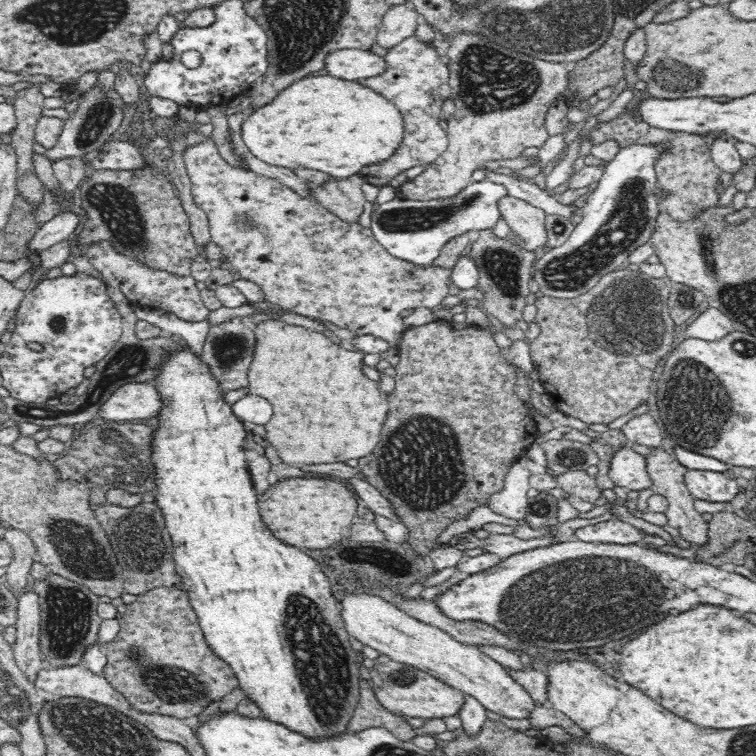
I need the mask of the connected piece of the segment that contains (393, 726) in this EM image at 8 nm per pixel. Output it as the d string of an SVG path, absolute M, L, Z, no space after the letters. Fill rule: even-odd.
M361 679L359 692L358 706L354 708L348 722L349 732L362 732L366 728L378 727L388 729L397 737L416 736L416 730L406 722L405 717L390 712L380 704L370 682Z

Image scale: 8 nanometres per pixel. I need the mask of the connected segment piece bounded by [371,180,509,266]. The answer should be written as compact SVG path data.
M474 181L456 197L448 199L414 201L395 198L391 202L376 205L371 212L371 229L376 240L396 258L407 260L418 266L431 264L440 249L451 238L479 230L494 228L500 218L499 203L509 196L502 183Z

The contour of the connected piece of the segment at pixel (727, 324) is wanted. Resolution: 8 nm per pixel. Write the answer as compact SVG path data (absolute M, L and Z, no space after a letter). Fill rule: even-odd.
M708 307L685 328L688 339L715 342L730 335L734 331L732 321L721 311Z

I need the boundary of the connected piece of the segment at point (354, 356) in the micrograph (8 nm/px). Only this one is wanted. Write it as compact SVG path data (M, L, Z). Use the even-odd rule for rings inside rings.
M270 319L256 326L256 348L248 368L249 392L270 400L274 406L272 422L265 424L268 442L278 450L286 464L332 464L350 458L364 458L379 442L389 405L378 383L363 373L365 353L348 351L331 342L325 334L308 332L302 326L288 324L282 320ZM280 416L296 416L280 420Z

